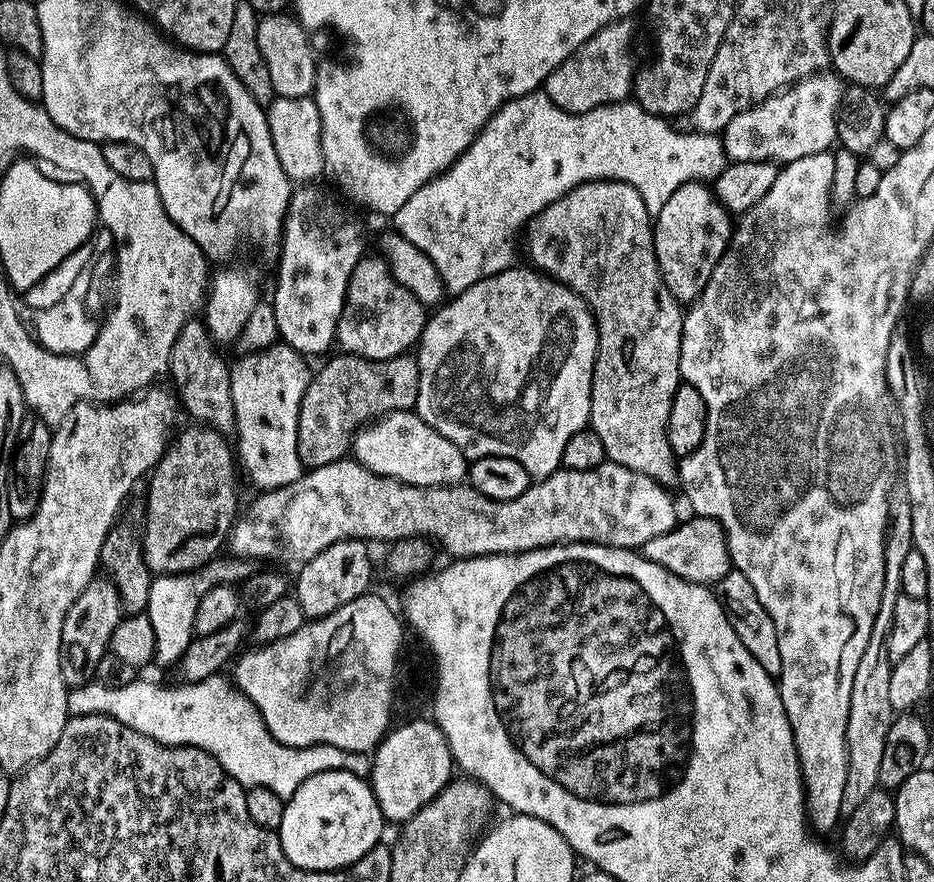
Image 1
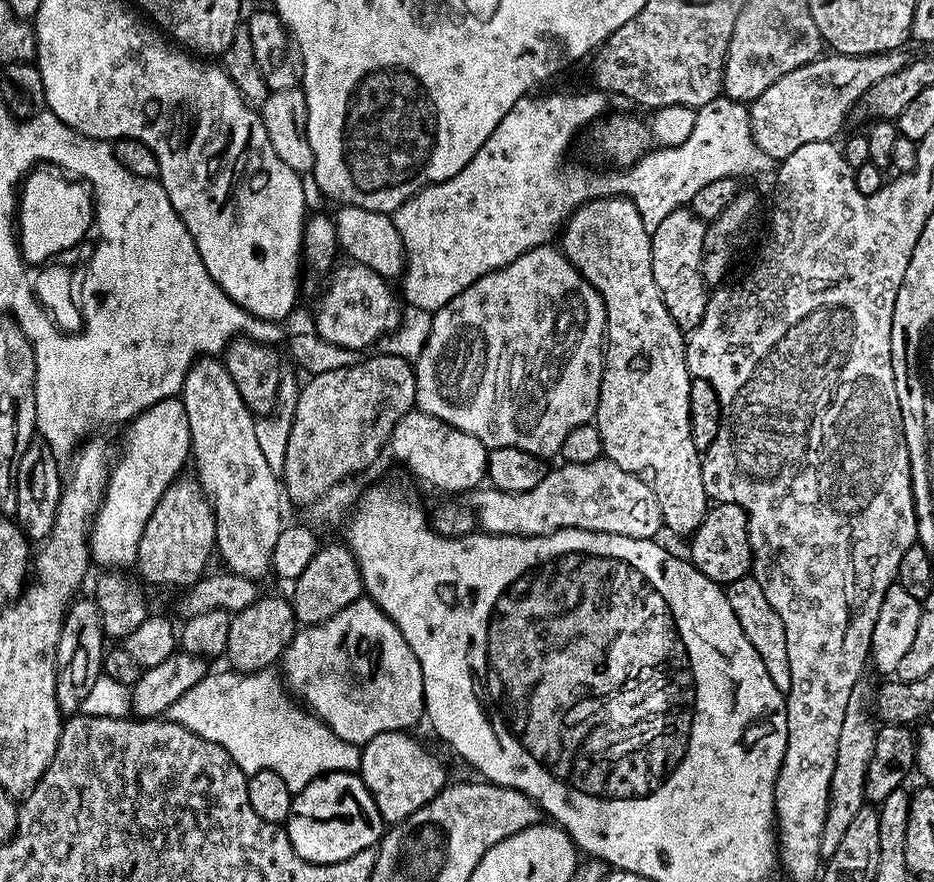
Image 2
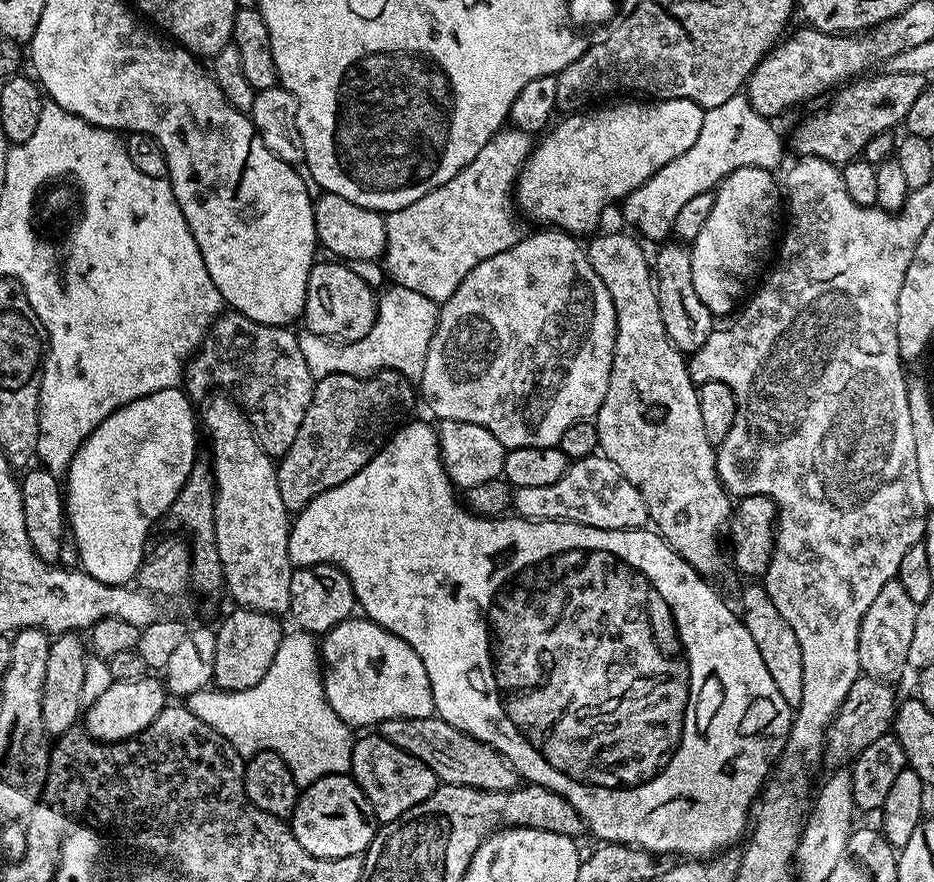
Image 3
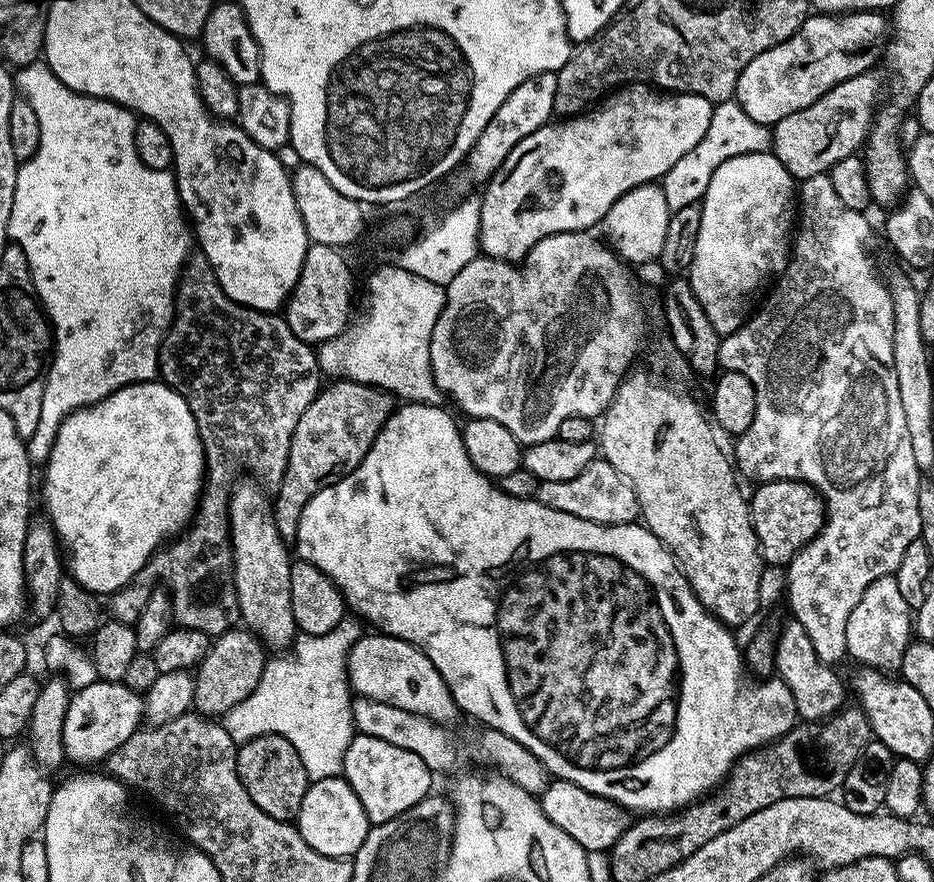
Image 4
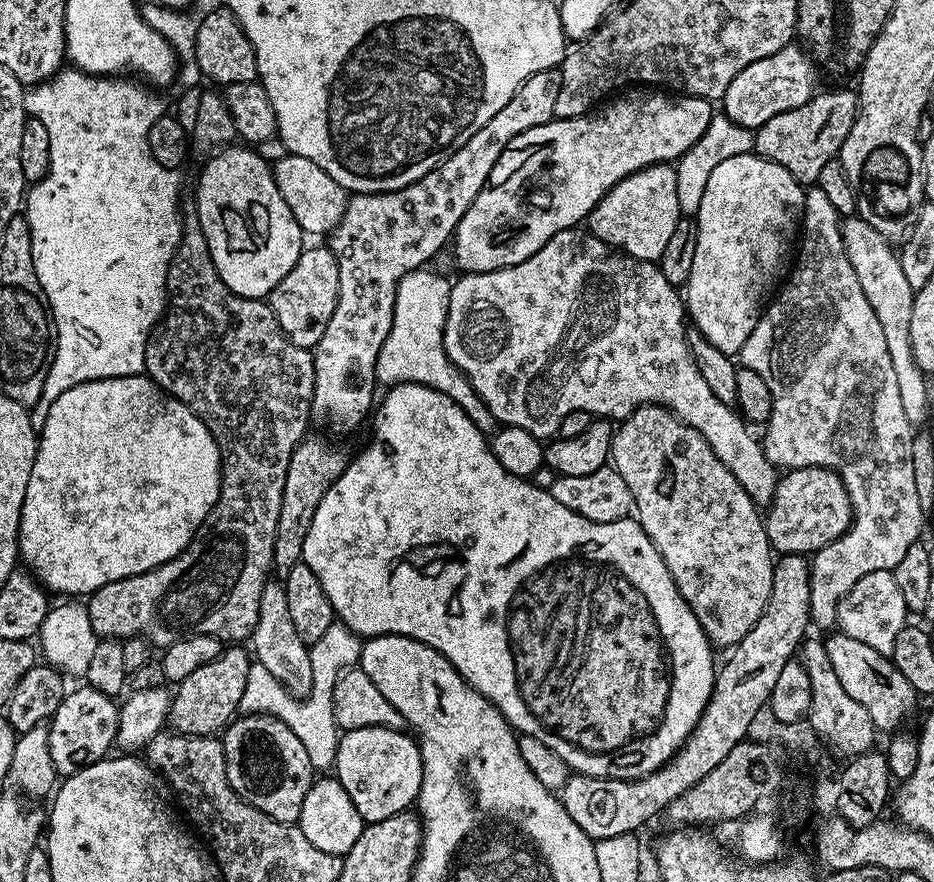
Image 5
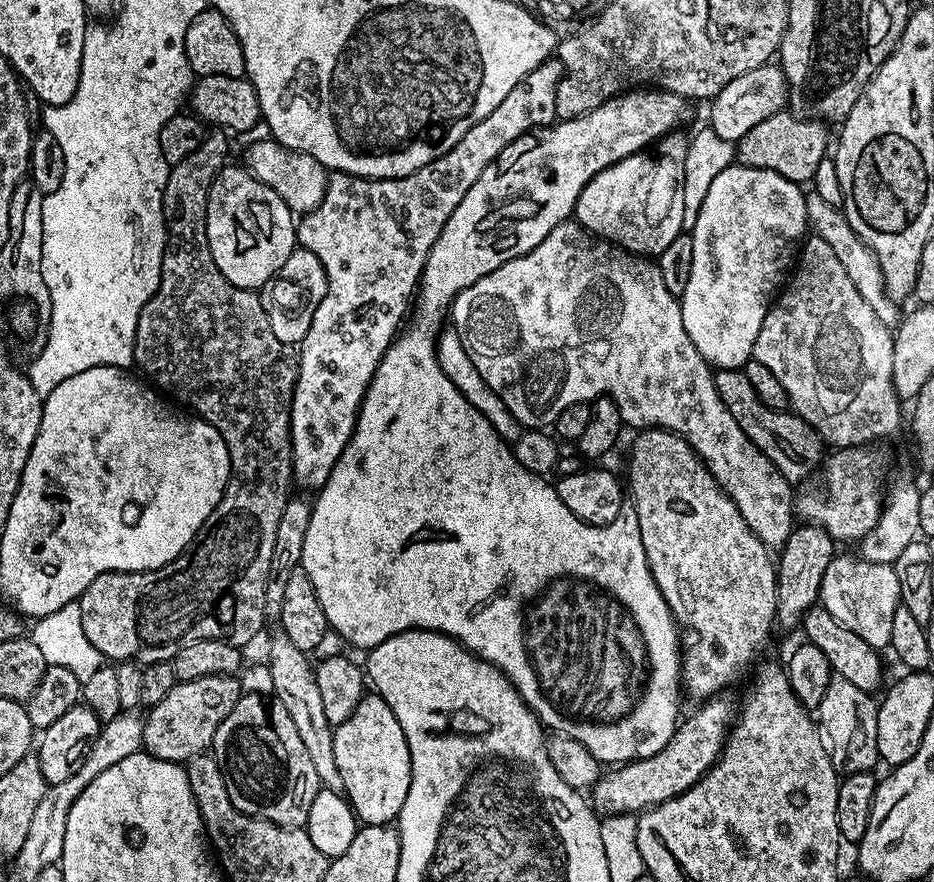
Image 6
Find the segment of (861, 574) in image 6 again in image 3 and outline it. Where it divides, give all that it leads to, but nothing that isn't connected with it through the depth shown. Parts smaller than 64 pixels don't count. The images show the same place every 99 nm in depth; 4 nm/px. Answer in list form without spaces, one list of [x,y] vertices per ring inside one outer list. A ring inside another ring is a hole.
[[[891,580],[882,586],[878,598],[874,598],[866,610],[858,634],[858,662],[863,675],[890,685],[895,685],[896,680],[903,678],[908,668],[906,654],[910,651],[910,641],[914,635],[916,606],[910,602],[906,590],[902,590],[899,580]]]

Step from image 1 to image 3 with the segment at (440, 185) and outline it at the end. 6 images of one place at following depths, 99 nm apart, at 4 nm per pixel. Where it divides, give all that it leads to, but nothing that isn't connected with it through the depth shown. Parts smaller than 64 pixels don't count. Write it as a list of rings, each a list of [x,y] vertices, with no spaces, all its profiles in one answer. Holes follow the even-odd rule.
[[[744,94],[729,98],[727,102],[722,102],[722,106],[707,109],[702,131],[698,133],[698,142],[694,142],[686,154],[662,166],[662,170],[658,170],[645,184],[624,197],[622,207],[625,218],[637,228],[635,231],[641,237],[667,237],[674,226],[674,218],[678,218],[678,210],[682,210],[682,206],[686,206],[686,202],[690,202],[690,198],[695,198],[697,194],[712,192],[734,170],[746,166],[776,170],[784,160],[786,144],[780,141],[772,124],[769,117],[754,110]],[[515,126],[501,130],[450,182],[422,194],[418,202],[410,202],[402,210],[387,213],[382,265],[388,271],[389,281],[443,302],[458,290],[462,278],[478,262],[510,250],[510,246],[524,239],[526,229],[520,225],[521,217],[514,207],[514,189],[533,147],[529,133]]]

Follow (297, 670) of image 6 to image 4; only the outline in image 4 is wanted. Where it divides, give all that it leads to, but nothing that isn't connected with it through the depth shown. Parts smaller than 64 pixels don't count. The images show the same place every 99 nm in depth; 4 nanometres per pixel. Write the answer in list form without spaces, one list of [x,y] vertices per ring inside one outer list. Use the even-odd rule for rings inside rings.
[[[241,479],[233,487],[228,498],[228,531],[232,537],[234,582],[240,607],[239,619],[242,621],[243,627],[254,633],[260,643],[269,649],[288,650],[291,649],[292,642],[298,635],[298,629],[294,622],[294,609],[290,606],[290,570],[294,560],[293,557],[288,557],[289,545],[280,537],[278,526],[272,517],[272,505],[273,501],[270,499],[269,493],[255,479]]]

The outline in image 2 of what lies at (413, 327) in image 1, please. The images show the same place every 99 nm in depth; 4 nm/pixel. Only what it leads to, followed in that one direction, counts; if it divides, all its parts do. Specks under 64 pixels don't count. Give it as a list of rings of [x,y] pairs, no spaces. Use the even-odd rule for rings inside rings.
[[[342,264],[327,277],[328,285],[316,304],[314,331],[334,346],[361,350],[360,348],[368,348],[373,343],[373,347],[400,323],[401,305],[396,305],[396,300],[388,289],[389,281],[385,277],[374,274],[374,270],[361,264]]]

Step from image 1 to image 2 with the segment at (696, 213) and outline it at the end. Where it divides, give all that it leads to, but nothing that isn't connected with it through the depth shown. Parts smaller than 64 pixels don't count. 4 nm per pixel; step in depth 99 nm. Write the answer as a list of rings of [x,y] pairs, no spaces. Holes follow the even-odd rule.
[[[685,206],[666,214],[658,226],[658,230],[651,232],[652,249],[650,250],[650,262],[654,266],[654,282],[658,282],[660,296],[666,302],[666,310],[670,310],[670,318],[680,327],[681,332],[687,334],[702,322],[706,314],[706,302],[710,295],[704,282],[704,241],[708,239],[709,225],[699,220],[693,214],[691,207]]]

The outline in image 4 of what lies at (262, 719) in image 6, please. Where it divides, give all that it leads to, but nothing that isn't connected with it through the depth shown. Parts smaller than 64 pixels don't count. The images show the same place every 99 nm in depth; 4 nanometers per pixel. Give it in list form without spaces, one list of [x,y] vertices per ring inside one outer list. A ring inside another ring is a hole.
[[[266,734],[246,741],[236,749],[236,765],[238,778],[242,786],[246,786],[246,794],[250,794],[256,805],[270,814],[270,818],[292,822],[299,817],[302,798],[310,781],[306,766],[302,766],[302,758],[298,758],[298,750],[294,750],[286,738]]]

